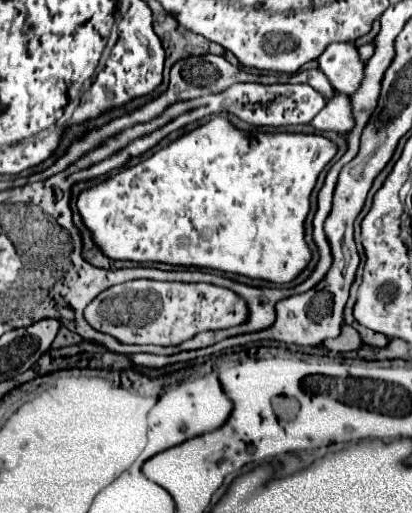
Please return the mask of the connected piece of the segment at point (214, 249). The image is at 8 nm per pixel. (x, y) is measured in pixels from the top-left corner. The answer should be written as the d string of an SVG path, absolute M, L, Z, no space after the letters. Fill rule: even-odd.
M215 117L207 121L205 125L199 125L197 129L185 133L177 141L169 143L163 149L157 149L151 157L143 159L141 163L127 167L119 171L117 175L105 179L103 183L97 183L77 197L77 209L83 219L83 225L89 229L95 245L99 247L105 257L113 261L133 261L133 263L167 263L177 267L203 267L203 269L215 269L223 273L235 273L245 275L251 279L263 279L271 283L291 283L311 261L311 249L305 243L305 219L311 209L309 195L315 187L315 181L319 173L325 169L325 165L335 157L337 145L329 141L323 135L303 135L301 133L275 132L275 133L247 133L237 129L227 117Z

